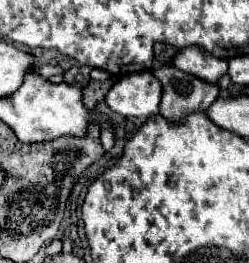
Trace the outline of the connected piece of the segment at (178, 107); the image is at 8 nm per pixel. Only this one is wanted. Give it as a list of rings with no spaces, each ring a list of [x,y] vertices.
[[[162,66],[152,70],[152,74],[162,84],[160,114],[176,122],[178,118],[194,112],[208,110],[208,106],[218,98],[220,86],[202,82],[200,78],[186,74],[174,66]]]

